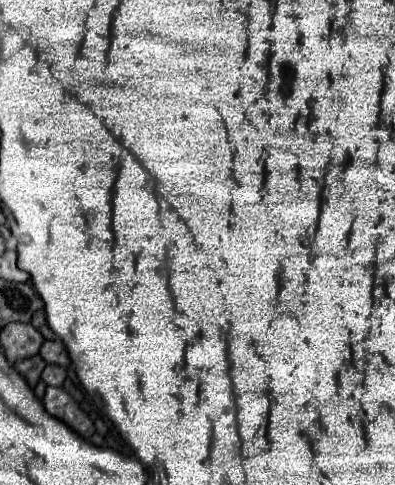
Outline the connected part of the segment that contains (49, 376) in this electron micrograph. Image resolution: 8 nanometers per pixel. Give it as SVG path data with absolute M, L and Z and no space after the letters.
M48 364L42 372L42 380L48 384L48 386L62 386L66 378L66 368L62 366L54 366L54 364Z

